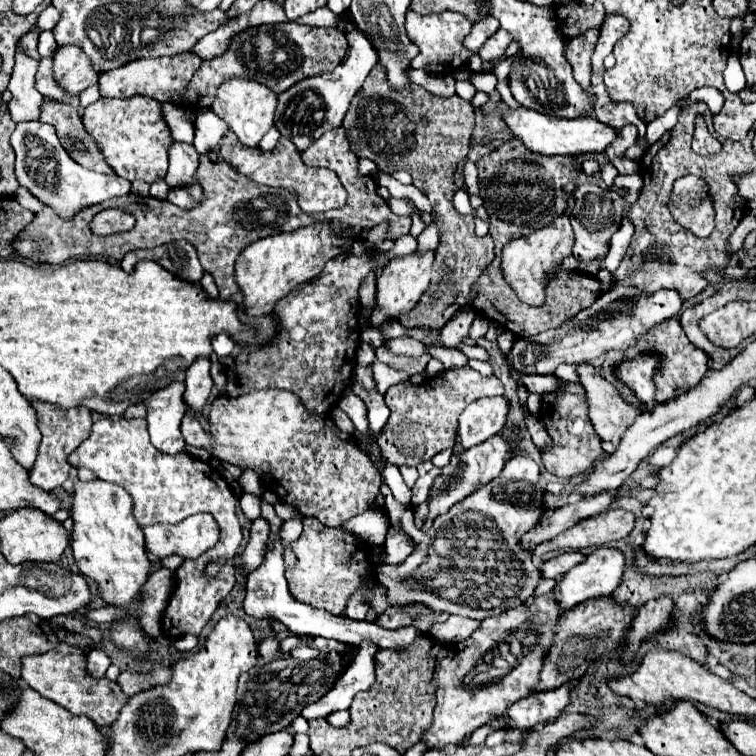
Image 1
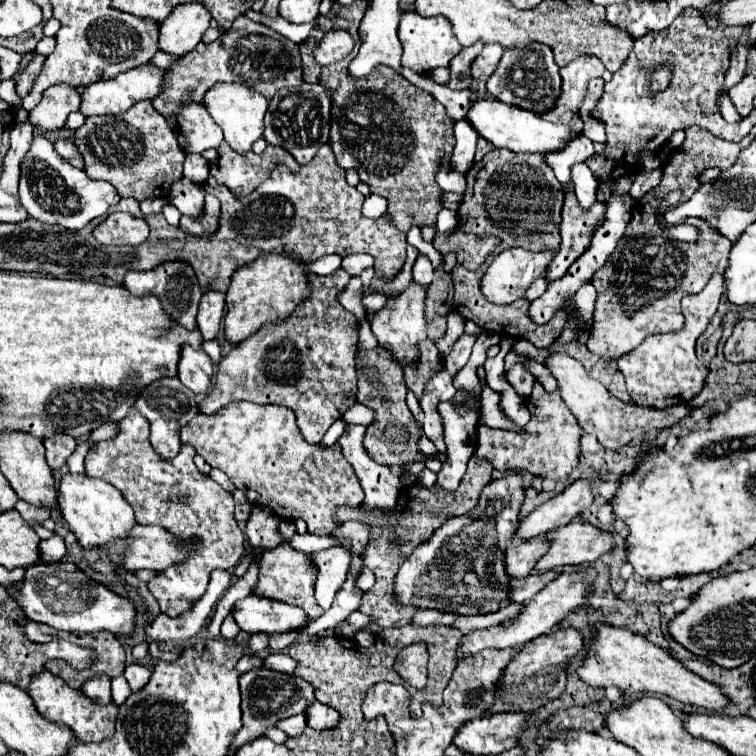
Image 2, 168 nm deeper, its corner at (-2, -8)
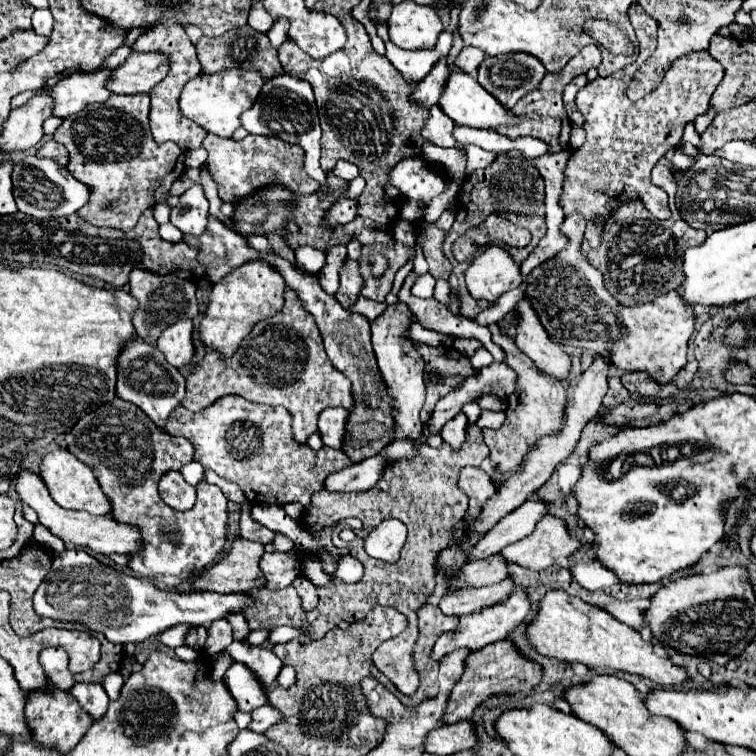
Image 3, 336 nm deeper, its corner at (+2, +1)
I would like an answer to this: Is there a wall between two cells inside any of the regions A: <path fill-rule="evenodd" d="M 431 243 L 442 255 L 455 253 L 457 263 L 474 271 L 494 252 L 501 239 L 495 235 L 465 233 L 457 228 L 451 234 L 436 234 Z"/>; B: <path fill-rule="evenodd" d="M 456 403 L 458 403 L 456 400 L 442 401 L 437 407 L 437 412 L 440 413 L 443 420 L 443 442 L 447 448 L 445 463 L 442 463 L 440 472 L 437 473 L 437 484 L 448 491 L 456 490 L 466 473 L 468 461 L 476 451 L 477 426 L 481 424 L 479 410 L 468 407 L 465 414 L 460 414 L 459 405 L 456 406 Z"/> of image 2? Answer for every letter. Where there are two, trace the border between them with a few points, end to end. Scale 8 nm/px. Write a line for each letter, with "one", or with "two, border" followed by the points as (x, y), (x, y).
A: one
B: one

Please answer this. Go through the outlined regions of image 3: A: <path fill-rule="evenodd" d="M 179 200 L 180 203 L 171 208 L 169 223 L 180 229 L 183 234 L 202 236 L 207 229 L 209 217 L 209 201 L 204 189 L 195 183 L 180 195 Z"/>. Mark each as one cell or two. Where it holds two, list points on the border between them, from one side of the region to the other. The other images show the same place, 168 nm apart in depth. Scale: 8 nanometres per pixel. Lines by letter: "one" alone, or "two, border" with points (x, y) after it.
A: one

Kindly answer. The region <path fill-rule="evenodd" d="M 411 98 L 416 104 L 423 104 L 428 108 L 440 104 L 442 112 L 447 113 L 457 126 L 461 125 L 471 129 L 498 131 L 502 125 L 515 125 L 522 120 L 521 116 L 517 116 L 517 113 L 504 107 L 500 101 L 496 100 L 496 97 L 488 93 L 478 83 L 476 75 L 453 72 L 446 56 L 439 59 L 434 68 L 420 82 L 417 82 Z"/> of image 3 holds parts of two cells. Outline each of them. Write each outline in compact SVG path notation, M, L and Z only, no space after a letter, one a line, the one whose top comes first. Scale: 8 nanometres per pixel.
M446 56L439 59L438 63L424 78L417 82L417 87L412 92L412 101L416 104L423 104L432 108L439 104L442 92L444 92L445 82L448 81L449 74L452 74L452 67L448 65Z
M467 73L449 74L448 81L445 82L444 92L442 92L440 100L442 112L447 113L450 119L453 119L456 125L461 125L471 129L484 129L498 131L502 125L515 125L521 122L521 116L504 107L500 101L496 100L491 93L478 83L476 75Z

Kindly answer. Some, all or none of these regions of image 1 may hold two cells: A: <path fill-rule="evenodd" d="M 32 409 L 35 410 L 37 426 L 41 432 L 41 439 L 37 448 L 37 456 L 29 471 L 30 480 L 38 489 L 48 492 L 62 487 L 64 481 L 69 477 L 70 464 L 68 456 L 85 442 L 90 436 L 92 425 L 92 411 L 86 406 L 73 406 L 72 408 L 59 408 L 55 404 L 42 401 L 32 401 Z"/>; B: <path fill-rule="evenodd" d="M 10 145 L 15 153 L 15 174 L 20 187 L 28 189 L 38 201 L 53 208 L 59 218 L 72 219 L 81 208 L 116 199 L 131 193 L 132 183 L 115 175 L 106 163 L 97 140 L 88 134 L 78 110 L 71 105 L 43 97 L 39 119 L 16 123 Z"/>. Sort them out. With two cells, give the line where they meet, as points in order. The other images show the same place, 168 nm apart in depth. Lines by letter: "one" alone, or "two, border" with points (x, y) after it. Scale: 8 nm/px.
A: one
B: two, border (38, 119), (49, 123), (54, 128), (61, 146), (75, 161), (96, 172), (114, 175)

